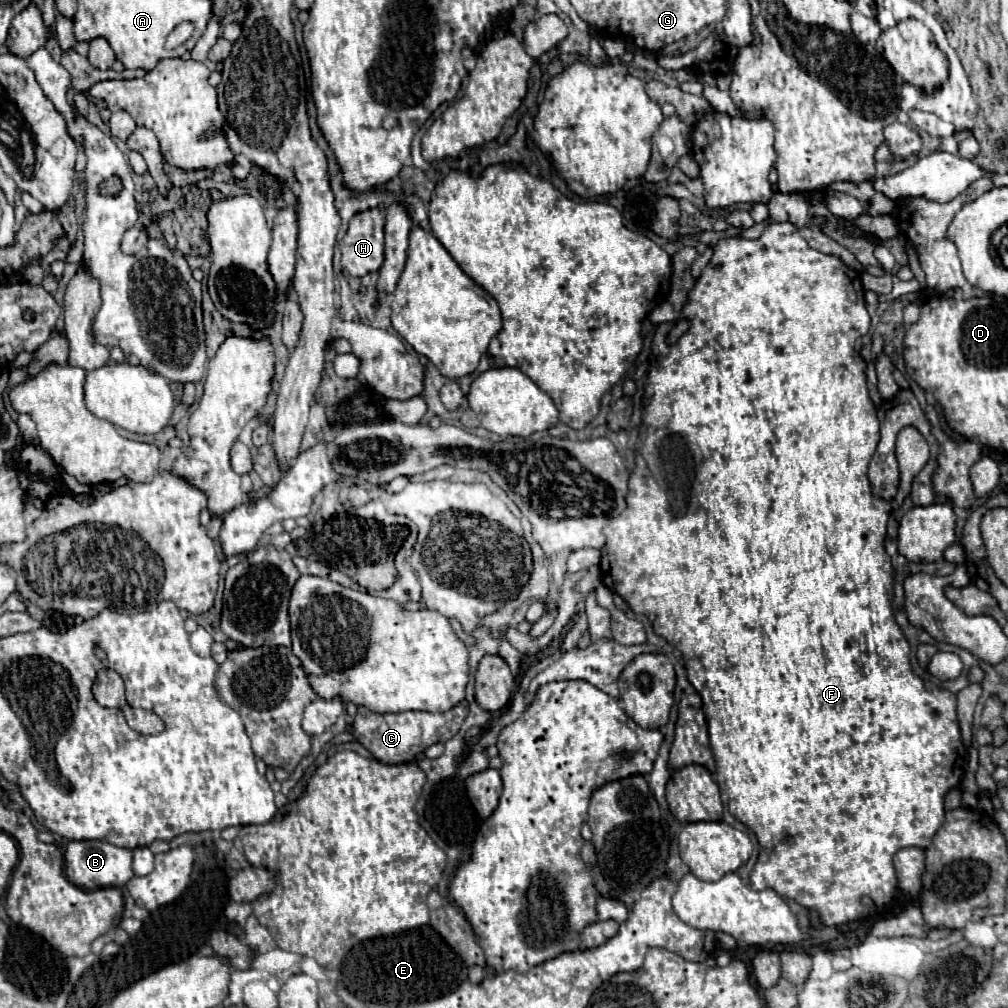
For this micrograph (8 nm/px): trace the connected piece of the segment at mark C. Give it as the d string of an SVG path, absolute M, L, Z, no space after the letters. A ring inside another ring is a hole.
M462 700L448 712L432 714L432 712L396 712L396 714L378 714L364 706L358 706L358 714L352 724L354 738L370 750L370 754L384 764L402 764L406 760L414 760L426 748L436 742L446 742L454 738L466 718L468 704Z

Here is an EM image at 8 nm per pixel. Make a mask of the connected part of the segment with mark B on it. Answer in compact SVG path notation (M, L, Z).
M78 840L78 842L68 842L64 850L66 858L66 872L70 880L82 888L122 888L132 876L132 850L130 848L120 848L104 840Z

